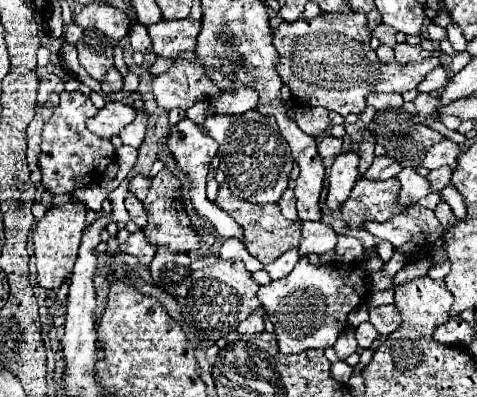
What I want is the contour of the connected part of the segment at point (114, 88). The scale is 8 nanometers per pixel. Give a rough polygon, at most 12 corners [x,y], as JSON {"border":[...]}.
{"border":[[115,67],[105,73],[101,87],[107,95],[123,89],[123,77]]}

